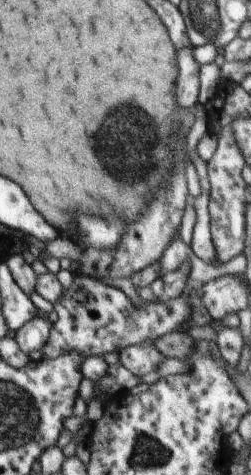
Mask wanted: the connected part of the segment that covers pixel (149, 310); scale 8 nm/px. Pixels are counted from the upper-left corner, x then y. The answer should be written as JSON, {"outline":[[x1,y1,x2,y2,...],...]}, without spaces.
{"outline":[[80,274,54,304,58,320,41,352,44,358,54,359,67,351,77,351,85,358,104,355,129,345,154,342,159,337,191,324,191,304,185,297,165,301,142,301,138,307,114,285]]}

